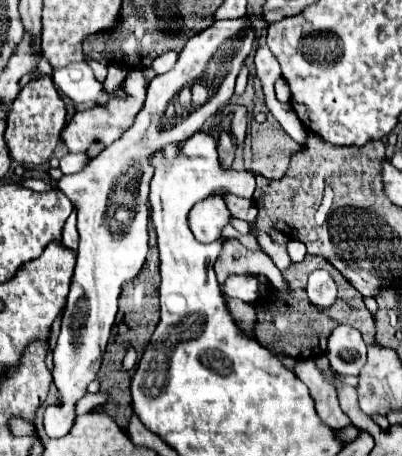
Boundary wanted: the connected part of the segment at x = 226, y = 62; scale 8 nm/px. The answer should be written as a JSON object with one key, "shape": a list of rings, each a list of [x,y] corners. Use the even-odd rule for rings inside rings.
{"shape":[[[215,21],[211,27],[188,40],[171,71],[157,75],[149,83],[143,109],[137,113],[135,123],[113,145],[105,147],[97,157],[93,157],[83,171],[61,177],[55,187],[32,178],[20,181],[21,186],[35,192],[63,191],[77,209],[79,253],[61,321],[61,333],[57,347],[53,349],[53,381],[59,389],[61,405],[45,407],[45,433],[49,437],[57,439],[71,431],[75,423],[75,401],[85,395],[85,387],[97,377],[115,321],[121,287],[123,283],[135,279],[145,263],[149,247],[147,193],[149,179],[153,175],[147,157],[165,143],[187,139],[193,131],[201,129],[209,117],[229,103],[241,63],[247,59],[251,49],[251,21]],[[197,81],[207,87],[209,99],[205,105],[189,111],[179,105],[177,93]]]}

